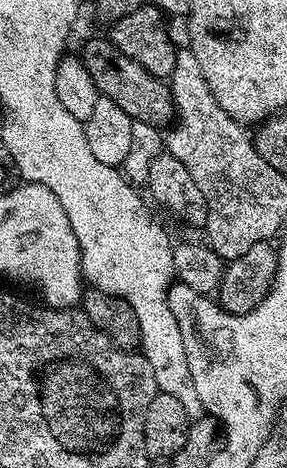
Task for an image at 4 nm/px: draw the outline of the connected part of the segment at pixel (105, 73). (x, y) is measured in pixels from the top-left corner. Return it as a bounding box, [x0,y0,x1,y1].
[82,36,176,127]

